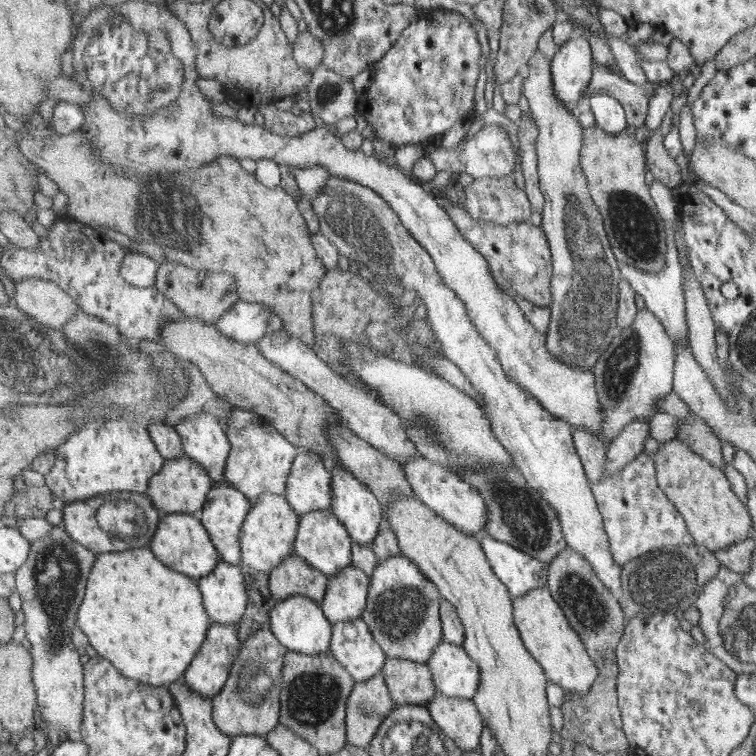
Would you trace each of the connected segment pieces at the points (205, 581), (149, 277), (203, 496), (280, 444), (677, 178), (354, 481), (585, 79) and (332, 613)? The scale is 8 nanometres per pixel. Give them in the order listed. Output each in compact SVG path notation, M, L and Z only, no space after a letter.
M221 560L218 567L205 578L199 580L208 616L213 623L236 626L247 611L246 574L239 565Z
M130 251L123 262L121 275L135 286L152 290L156 289L160 266L161 262L151 258L147 253Z
M190 457L166 459L166 466L150 480L147 490L151 500L159 510L166 513L189 513L200 515L206 506L212 488L216 485L207 469Z
M235 407L227 417L227 425L232 449L227 459L225 481L246 493L252 503L257 502L263 493L286 494L287 481L300 449L287 440L275 425L252 410Z
M657 131L649 140L646 148L648 170L677 197L678 187L685 182L681 166L665 147L663 134Z
M338 461L331 469L333 474L332 488L334 489L334 498L331 510L343 521L347 530L350 532L353 542L361 545L371 546L375 537L379 534L379 524L383 520L384 506L375 493L365 484L355 477L355 475L344 466L344 463Z
M581 35L571 37L560 46L551 66L557 96L577 114L586 105L585 89L598 66L590 42Z
M354 564L343 569L341 573L330 577L326 599L321 603L327 619L334 626L337 622L353 622L362 619L368 606L368 592L370 590L370 576L362 568Z

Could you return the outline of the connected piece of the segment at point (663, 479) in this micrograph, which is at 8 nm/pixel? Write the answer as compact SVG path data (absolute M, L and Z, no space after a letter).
M677 438L660 444L652 458L659 486L685 517L697 545L707 546L714 553L730 547L737 540L747 539L747 530L752 521L750 513L746 505L735 496L721 468L715 467L710 460Z

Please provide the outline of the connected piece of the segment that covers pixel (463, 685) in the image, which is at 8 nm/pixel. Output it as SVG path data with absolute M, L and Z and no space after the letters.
M443 641L435 648L428 666L438 692L474 699L481 684L481 669L463 645Z

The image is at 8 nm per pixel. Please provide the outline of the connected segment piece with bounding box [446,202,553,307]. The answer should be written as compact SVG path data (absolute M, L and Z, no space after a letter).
M451 202L446 208L451 218L458 224L459 230L478 252L486 258L491 273L509 296L525 298L540 307L549 307L551 296L551 278L553 278L553 262L551 250L547 242L547 232L530 222L517 222L511 225L483 222L471 217L463 202Z

